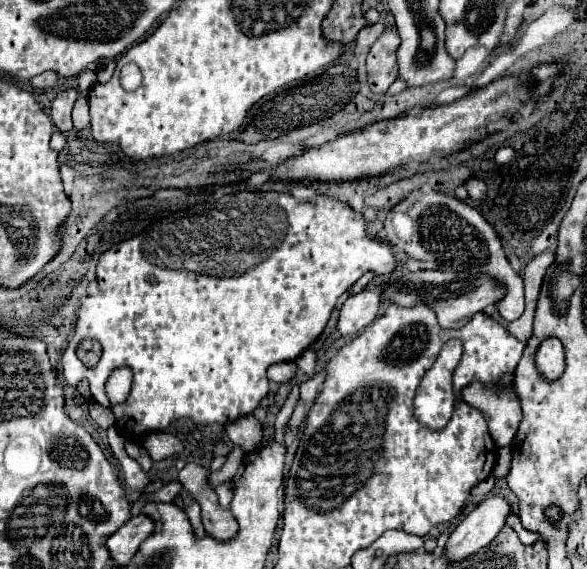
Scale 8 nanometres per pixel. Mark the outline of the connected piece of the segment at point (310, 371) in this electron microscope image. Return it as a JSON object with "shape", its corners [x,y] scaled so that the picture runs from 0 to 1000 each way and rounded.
{"shape":[[[523,612],[506,633],[503,633],[509,654],[520,654],[526,664],[537,661],[537,643],[540,643],[540,633],[537,633],[537,619],[533,612]]]}

